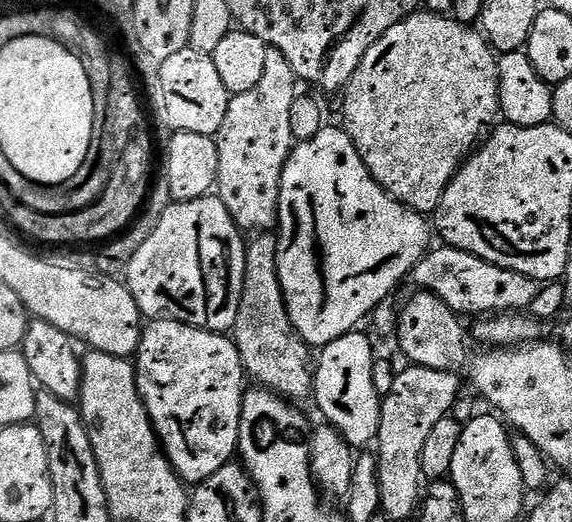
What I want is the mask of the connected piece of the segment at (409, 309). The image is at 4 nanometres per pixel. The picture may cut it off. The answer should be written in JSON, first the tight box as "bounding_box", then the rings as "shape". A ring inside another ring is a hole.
{"bounding_box":[395,292,469,373],"shape":[[[425,292],[417,295],[405,305],[400,305],[395,341],[410,365],[434,372],[456,373],[457,368],[463,367],[469,360],[469,352],[465,349],[466,329],[465,332],[461,329],[462,321],[457,313],[451,311],[437,296]]]}

